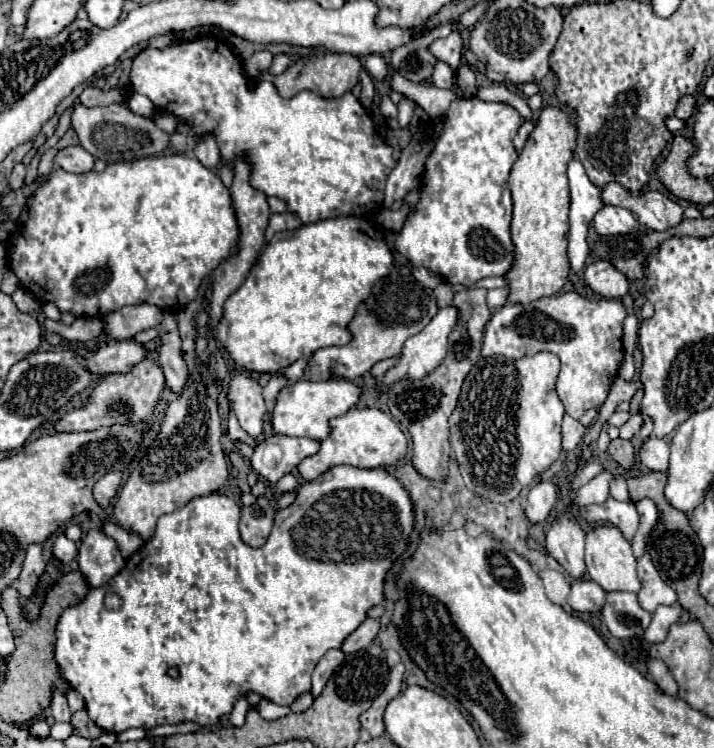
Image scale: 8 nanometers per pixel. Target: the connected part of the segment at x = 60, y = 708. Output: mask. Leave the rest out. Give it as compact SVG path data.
M55 688L53 694L51 694L51 704L49 704L49 710L53 714L53 718L57 722L69 722L71 718L71 710L67 706L67 698L65 698L65 692Z

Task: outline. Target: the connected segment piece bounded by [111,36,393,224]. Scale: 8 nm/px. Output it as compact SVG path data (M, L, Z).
M203 36L203 38L197 38L193 42L181 42L181 44L175 44L175 46L167 46L163 50L159 48L147 48L143 50L141 54L135 56L133 60L133 66L131 66L131 72L129 72L129 90L123 92L119 88L113 88L111 90L111 98L115 104L123 104L123 100L127 98L129 92L137 92L137 94L143 94L147 96L153 106L159 110L159 112L169 112L173 114L179 122L177 122L177 128L175 132L171 134L171 140L169 140L169 148L173 148L175 152L181 152L181 154L191 154L193 148L201 142L201 138L205 134L211 134L215 138L215 142L219 144L219 150L221 150L221 158L225 162L235 162L235 158L243 158L245 162L249 162L251 166L251 186L265 192L267 196L277 196L277 198L283 198L289 206L289 212L295 212L299 214L301 222L303 224L313 224L317 220L327 220L327 218L337 218L337 216L343 216L343 214L363 214L363 212L371 212L375 210L381 202L383 202L383 188L385 188L385 176L387 176L387 170L393 170L393 148L385 144L383 138L379 138L375 134L375 128L373 128L373 120L369 118L369 114L365 112L365 108L359 104L359 100L347 92L345 96L341 98L321 98L317 94L295 94L293 98L281 98L275 90L275 86L267 80L261 80L259 84L251 78L247 78L247 74L243 74L243 64L241 64L241 58L229 48L229 44L225 40L217 40L213 36Z

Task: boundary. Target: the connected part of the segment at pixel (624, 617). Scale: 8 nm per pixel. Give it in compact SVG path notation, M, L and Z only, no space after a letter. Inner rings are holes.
M607 592L601 616L609 632L617 638L643 636L651 620L651 614L639 606L637 594L633 592Z

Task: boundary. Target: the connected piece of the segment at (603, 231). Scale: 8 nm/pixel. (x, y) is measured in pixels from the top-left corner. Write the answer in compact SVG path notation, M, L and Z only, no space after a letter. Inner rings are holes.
M603 206L595 218L593 226L601 236L615 236L615 234L629 234L637 224L633 212L621 206Z

